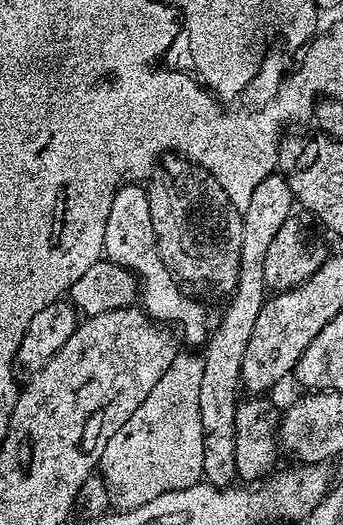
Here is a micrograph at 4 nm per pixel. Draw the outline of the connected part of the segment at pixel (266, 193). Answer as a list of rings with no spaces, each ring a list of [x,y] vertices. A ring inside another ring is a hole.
[[[275,173],[256,185],[251,203],[242,214],[241,265],[238,281],[228,305],[216,327],[209,334],[202,353],[204,372],[200,381],[199,406],[201,432],[204,435],[205,482],[216,487],[231,486],[237,478],[235,469],[235,425],[236,409],[240,402],[241,365],[256,318],[268,298],[264,281],[264,260],[272,238],[280,226],[287,222],[294,210],[293,195],[286,179]]]

